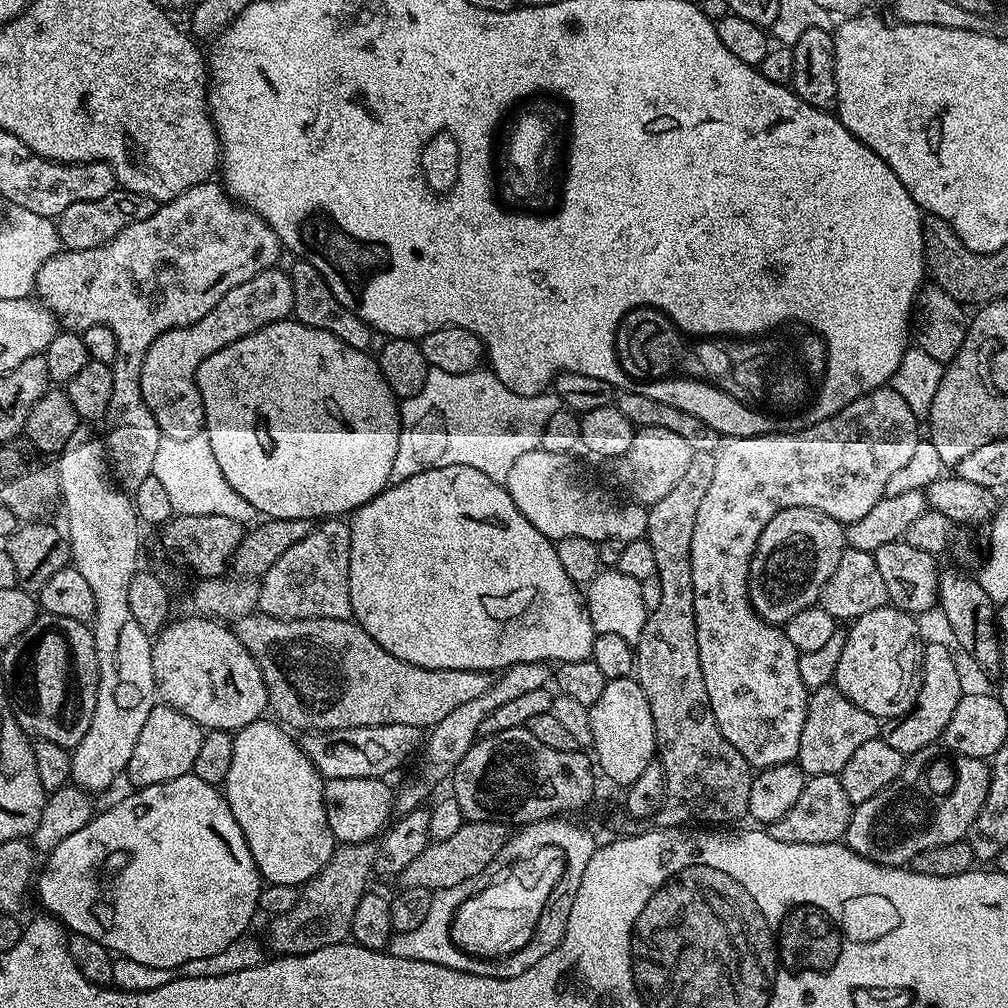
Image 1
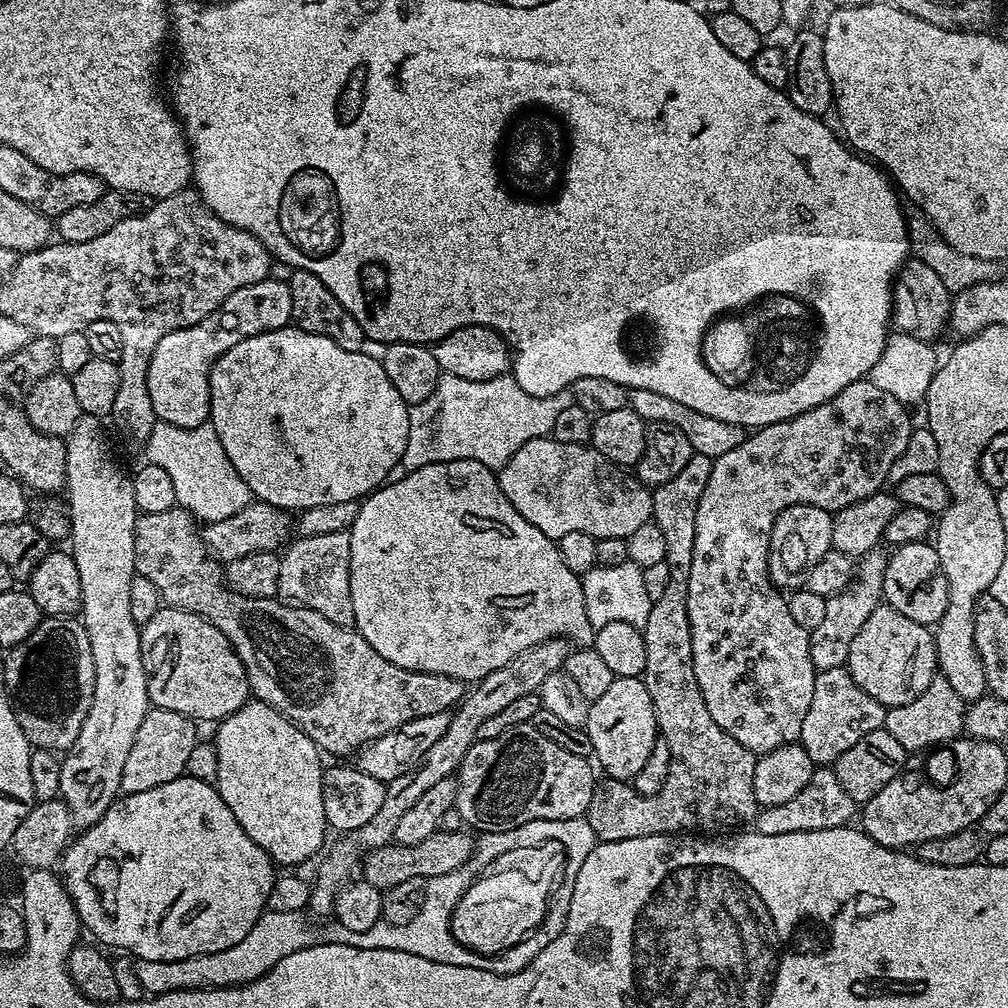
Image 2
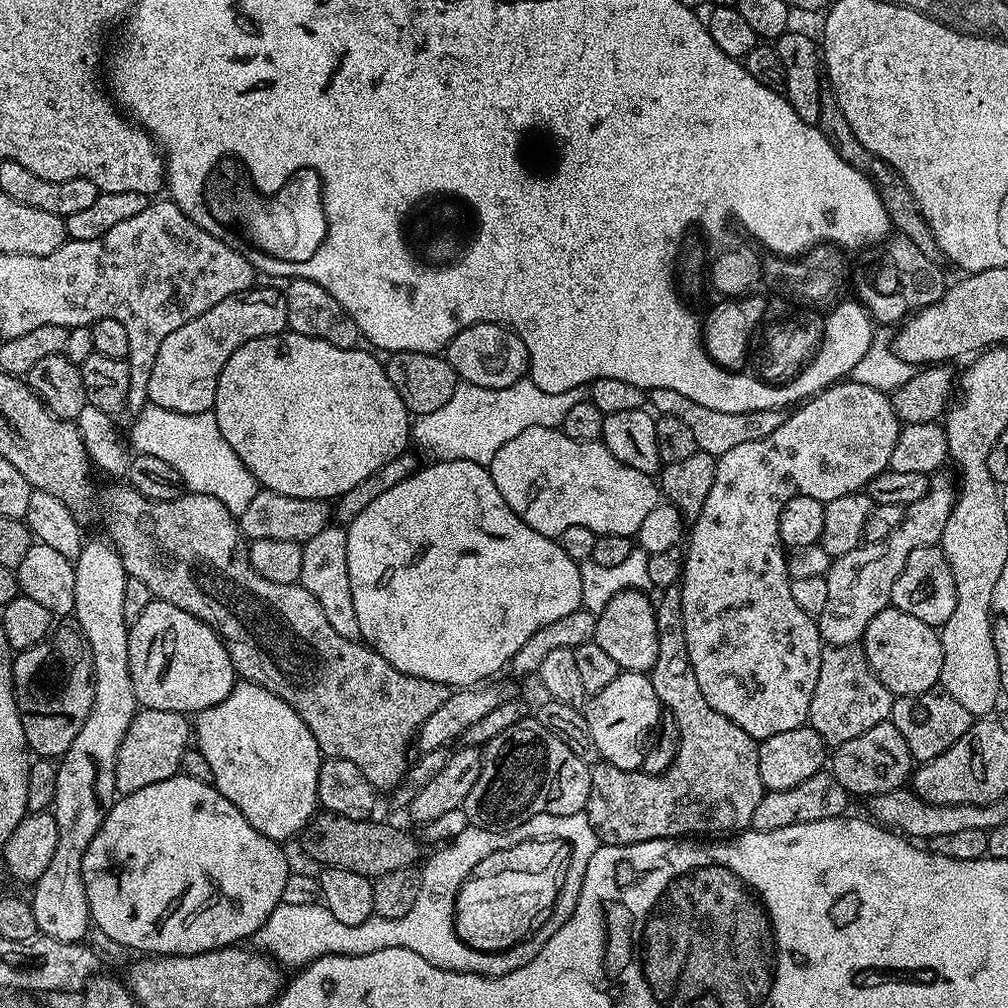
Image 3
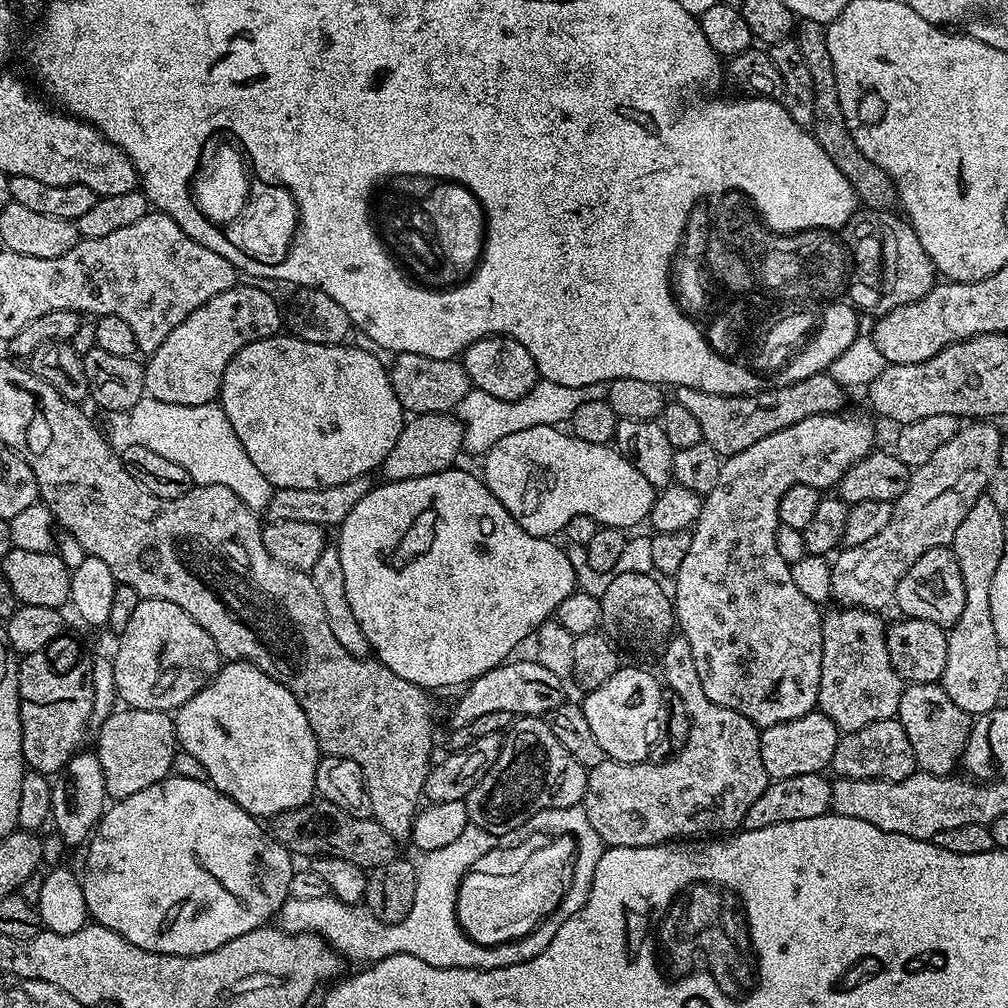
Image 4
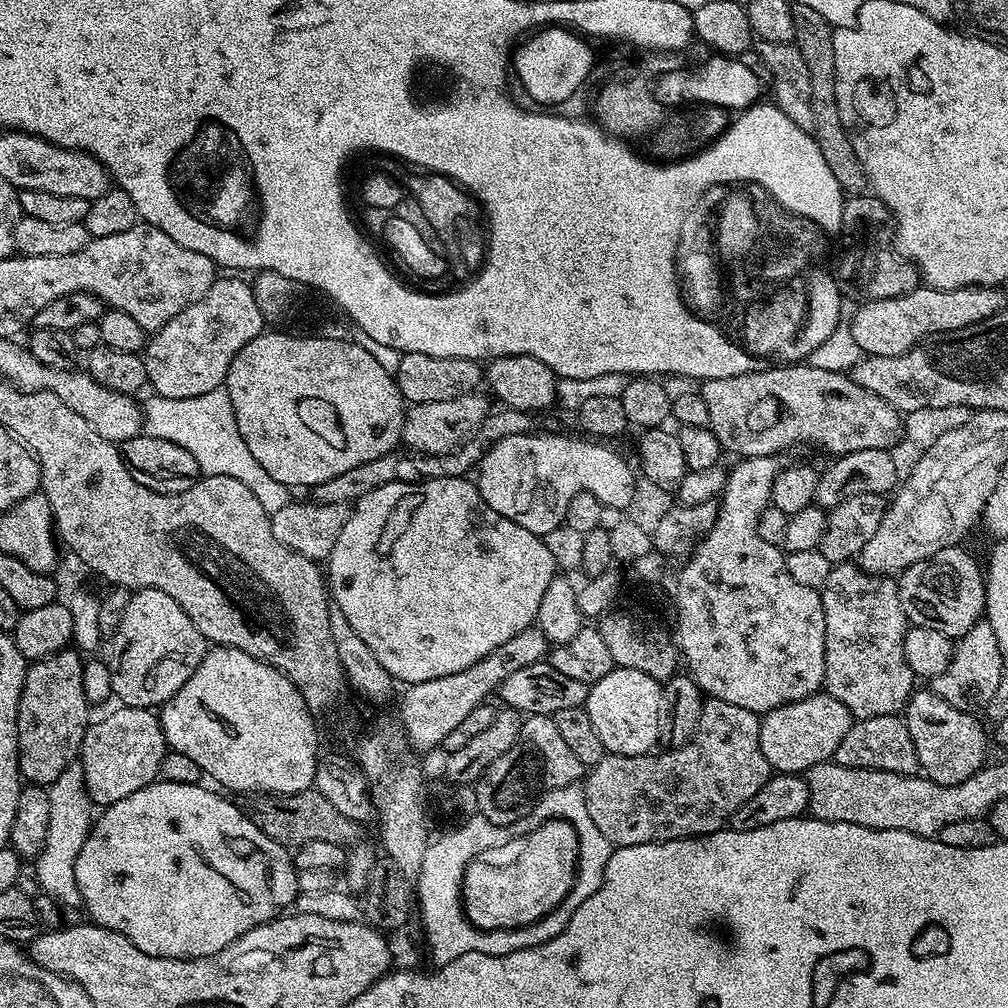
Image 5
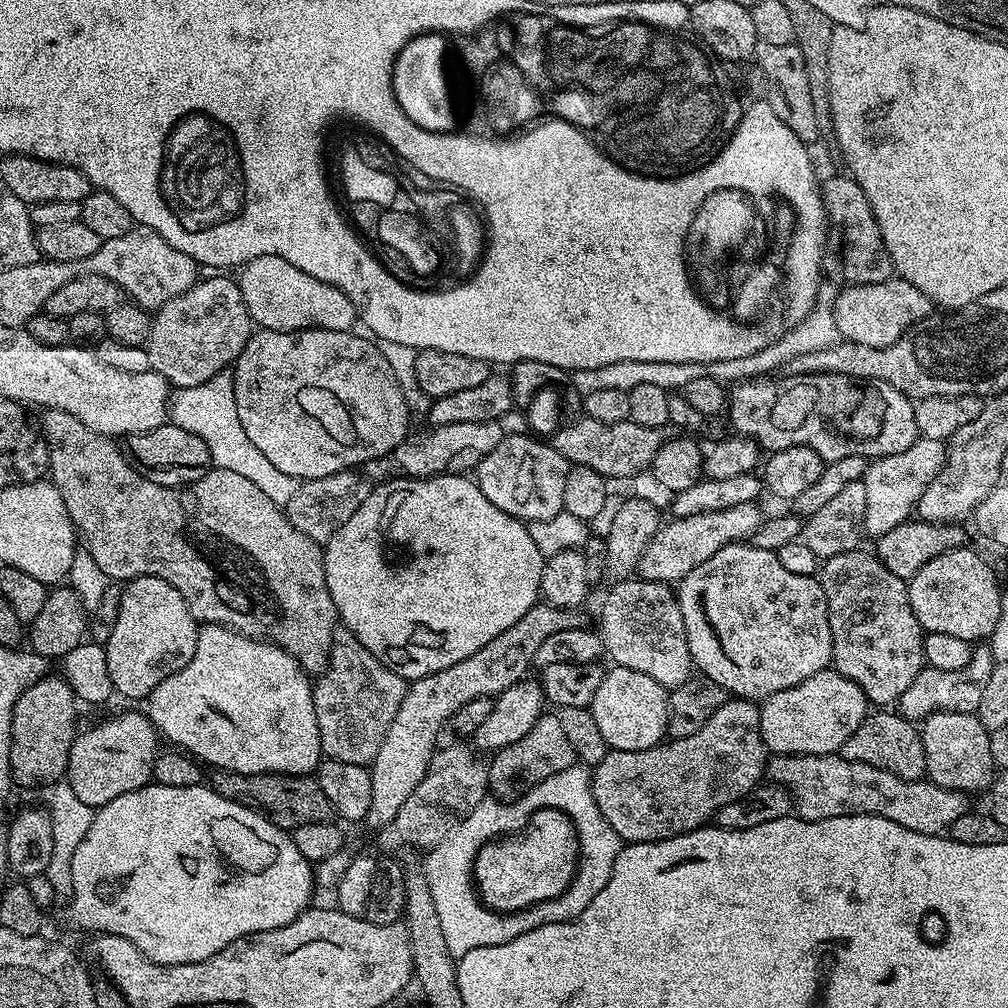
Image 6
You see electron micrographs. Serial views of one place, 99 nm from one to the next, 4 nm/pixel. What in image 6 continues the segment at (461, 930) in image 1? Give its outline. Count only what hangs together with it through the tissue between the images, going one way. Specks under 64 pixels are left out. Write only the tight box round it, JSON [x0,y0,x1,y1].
[474,808,580,912]

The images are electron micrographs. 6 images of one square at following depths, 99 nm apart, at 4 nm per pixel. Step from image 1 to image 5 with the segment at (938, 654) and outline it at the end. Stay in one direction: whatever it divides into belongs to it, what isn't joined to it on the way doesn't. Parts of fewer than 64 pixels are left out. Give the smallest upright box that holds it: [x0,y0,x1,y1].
[902,690,990,786]

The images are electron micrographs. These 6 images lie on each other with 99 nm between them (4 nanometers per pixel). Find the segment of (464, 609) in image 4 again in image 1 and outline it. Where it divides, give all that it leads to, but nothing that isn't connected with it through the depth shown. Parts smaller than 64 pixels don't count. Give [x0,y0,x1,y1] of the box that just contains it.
[350,466,598,674]

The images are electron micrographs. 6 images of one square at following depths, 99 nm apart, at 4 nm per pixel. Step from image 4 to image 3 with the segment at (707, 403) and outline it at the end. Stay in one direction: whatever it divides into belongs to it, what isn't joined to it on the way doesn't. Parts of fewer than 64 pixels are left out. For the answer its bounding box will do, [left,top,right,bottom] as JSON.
[646,387,785,458]

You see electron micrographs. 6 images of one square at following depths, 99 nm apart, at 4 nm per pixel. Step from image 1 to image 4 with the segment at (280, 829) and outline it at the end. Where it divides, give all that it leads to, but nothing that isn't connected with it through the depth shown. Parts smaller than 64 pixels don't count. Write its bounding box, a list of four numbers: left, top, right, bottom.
[174,660,322,818]

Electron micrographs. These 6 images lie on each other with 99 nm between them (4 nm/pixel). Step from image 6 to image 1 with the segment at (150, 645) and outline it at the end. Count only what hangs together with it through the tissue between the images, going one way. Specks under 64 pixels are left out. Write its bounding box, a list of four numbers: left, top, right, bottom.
[152,616,269,734]

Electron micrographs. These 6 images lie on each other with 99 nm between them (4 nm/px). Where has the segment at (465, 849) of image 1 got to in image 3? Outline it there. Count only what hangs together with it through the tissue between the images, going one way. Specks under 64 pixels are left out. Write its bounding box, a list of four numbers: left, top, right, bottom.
[303,810,421,878]

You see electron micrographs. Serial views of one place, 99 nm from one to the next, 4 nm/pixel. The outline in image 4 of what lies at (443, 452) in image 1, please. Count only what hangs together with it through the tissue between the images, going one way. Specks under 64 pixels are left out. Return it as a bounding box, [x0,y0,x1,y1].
[455,378,606,454]

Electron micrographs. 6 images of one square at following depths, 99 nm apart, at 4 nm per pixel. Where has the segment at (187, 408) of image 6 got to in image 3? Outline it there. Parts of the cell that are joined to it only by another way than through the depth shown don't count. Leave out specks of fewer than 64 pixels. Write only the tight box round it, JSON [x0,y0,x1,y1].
[131,402,258,518]

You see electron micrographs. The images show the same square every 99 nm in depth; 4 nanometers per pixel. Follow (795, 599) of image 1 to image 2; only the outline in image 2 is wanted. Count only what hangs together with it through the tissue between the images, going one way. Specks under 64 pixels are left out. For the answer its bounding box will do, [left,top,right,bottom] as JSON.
[768,502,833,590]

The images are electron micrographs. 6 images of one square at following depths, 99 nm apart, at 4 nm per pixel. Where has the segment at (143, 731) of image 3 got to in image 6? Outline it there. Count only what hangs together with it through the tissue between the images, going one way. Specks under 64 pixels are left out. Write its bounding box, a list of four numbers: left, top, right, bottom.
[66,711,158,810]

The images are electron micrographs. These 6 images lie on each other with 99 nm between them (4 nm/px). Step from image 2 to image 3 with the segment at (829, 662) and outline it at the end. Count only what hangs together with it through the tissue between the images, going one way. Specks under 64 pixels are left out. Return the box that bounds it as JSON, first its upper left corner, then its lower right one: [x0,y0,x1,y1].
[818,474,957,648]

